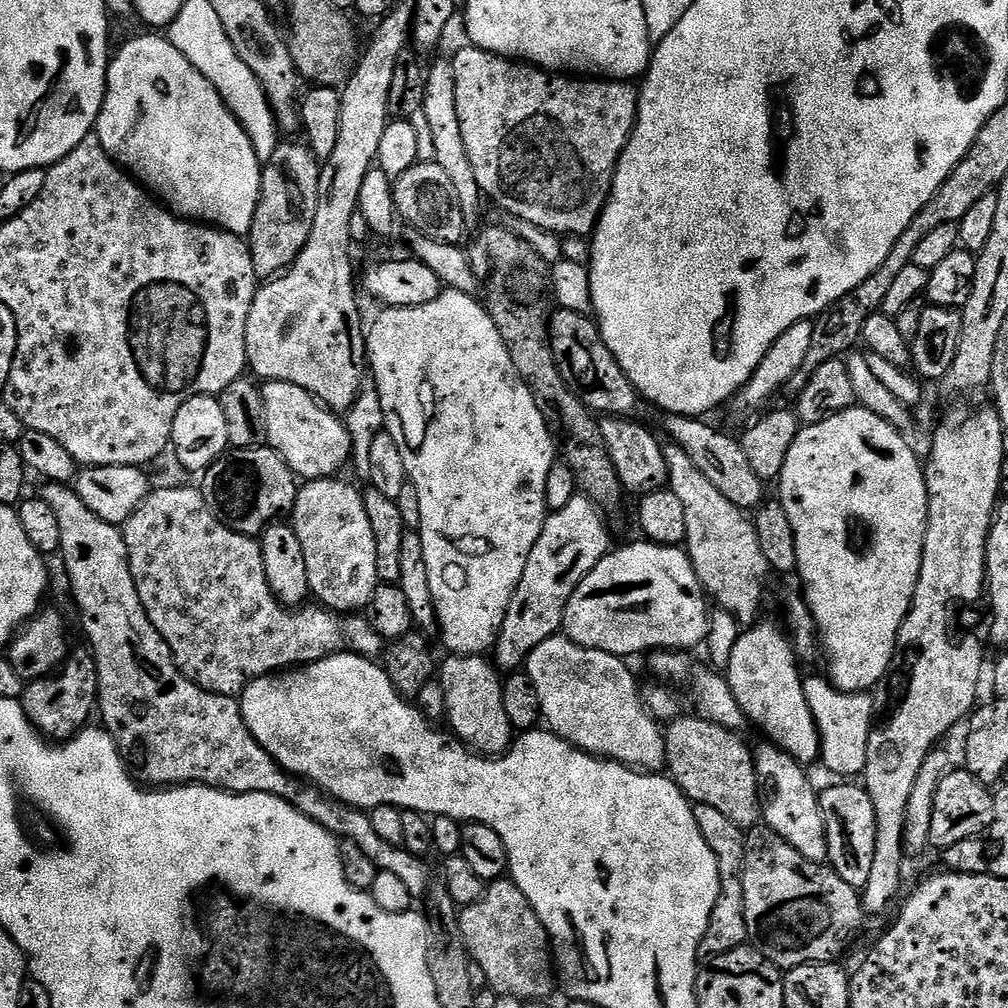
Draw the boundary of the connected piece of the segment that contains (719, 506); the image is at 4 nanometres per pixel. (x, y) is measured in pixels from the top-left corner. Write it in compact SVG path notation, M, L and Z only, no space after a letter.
M668 442L664 444L664 457L666 458L666 470L668 471L667 487L682 501L684 513L686 513L686 538L683 547L686 549L690 562L700 579L700 585L705 593L713 601L716 600L723 611L728 612L741 626L751 626L761 619L760 599L764 596L764 587L768 584L770 569L766 562L766 554L762 554L762 546L758 546L758 534L756 525L746 517L745 509L734 506L730 498L725 498L722 490L716 487L702 475L702 470L694 466L694 458L682 450L682 446Z

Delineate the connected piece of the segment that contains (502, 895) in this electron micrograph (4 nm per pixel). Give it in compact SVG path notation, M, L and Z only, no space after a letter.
M511 879L493 880L485 887L484 897L460 912L462 938L472 963L482 966L488 987L498 996L531 1002L544 1000L554 988L554 957L548 932L538 914L526 902L526 894Z

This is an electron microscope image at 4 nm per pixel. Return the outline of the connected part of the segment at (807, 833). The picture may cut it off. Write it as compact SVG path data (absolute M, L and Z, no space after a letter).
M764 742L760 749L757 747L754 755L763 823L771 832L778 833L787 844L794 846L802 858L810 858L810 862L815 864L824 864L828 858L828 835L820 809L820 797L804 773L807 772L805 765L771 742Z

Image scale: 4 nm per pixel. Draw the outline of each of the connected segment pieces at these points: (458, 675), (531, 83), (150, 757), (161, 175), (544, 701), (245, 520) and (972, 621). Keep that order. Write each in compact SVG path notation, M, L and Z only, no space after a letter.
M484 656L445 657L444 665L438 668L438 681L444 688L447 727L457 740L481 756L504 755L512 746L514 729L510 718L506 718L506 706L502 706L504 685L495 663Z
M475 46L460 48L456 56L451 57L454 70L454 91L458 94L458 123L462 125L462 142L466 142L466 154L470 154L470 166L474 166L474 178L478 178L478 186L485 197L488 196L500 208L509 212L509 217L525 220L547 232L554 232L561 238L567 236L591 237L596 230L596 223L608 205L608 197L612 195L612 183L620 155L628 145L629 138L636 125L640 94L637 85L622 80L601 80L599 78L573 78L568 74L545 72L544 69L529 66L523 62L508 60L505 56L495 56Z
M51 482L45 483L43 487L38 496L58 517L58 527L62 534L58 556L59 559L64 559L64 568L68 571L68 584L72 587L72 600L80 611L80 628L88 639L87 647L90 649L92 660L96 663L98 716L104 719L102 727L111 734L112 741L116 744L129 773L141 785L151 786L156 790L185 784L204 784L207 788L219 788L222 792L265 792L287 800L299 812L306 814L306 818L318 822L318 826L322 826L333 836L341 841L354 842L354 846L361 848L370 858L370 862L374 862L377 872L394 874L408 887L413 901L423 901L434 883L431 870L424 865L427 864L425 857L410 854L410 850L401 845L383 841L375 832L374 822L367 811L352 808L340 800L333 800L323 792L313 790L297 777L291 776L256 741L254 734L250 734L237 697L202 690L202 686L190 682L190 678L183 676L176 668L176 663L172 661L170 646L166 646L162 634L154 630L138 598L134 574L130 574L123 531L115 524L102 522L102 518L98 518L94 510L88 509L82 498L78 498L75 487Z
M148 34L152 36L136 36L128 40L120 49L115 49L114 55L108 61L108 81L106 82L106 94L102 102L102 110L96 119L94 134L100 139L100 144L106 150L110 159L115 160L125 172L131 174L157 201L163 202L177 216L199 222L205 226L219 228L222 232L229 232L235 236L247 237L251 229L251 222L254 220L256 203L259 200L260 175L262 162L254 154L254 146L242 130L240 121L236 115L224 105L220 92L205 76L198 74L190 62L175 46L160 34Z
M557 634L546 638L546 642L542 642L538 646L534 646L534 650L528 656L526 665L526 674L530 678L530 682L534 682L534 690L538 690L538 702L540 703L540 714L543 723L547 725L551 731L555 732L557 736L562 737L563 740L568 740L576 748L580 748L584 752L589 752L592 756L598 756L605 760L616 760L619 764L627 764L635 766L637 769L645 772L659 773L666 764L666 746L664 745L664 733L661 725L658 723L655 716L644 707L644 697L642 695L642 688L636 685L636 680L632 677L632 672L627 668L625 661L621 657L614 654L606 654L597 648L583 648L569 640L563 634Z
M232 448L219 456L202 474L206 506L230 530L259 537L271 524L291 513L298 491L298 478L273 448Z
M988 406L981 412L972 412L967 416L964 412L956 412L953 416L948 416L936 428L936 433L932 436L932 453L924 464L924 481L928 487L928 525L926 526L926 538L924 539L924 549L922 550L922 570L920 571L920 581L914 590L914 598L910 610L900 627L900 633L896 639L897 649L901 653L908 655L908 685L904 688L904 693L900 696L900 701L892 708L892 717L885 724L877 723L870 734L870 742L866 748L866 766L862 773L862 786L870 794L870 802L874 802L874 818L876 819L876 837L874 838L874 863L870 869L870 879L866 881L866 886L862 890L862 903L864 911L869 917L880 916L892 904L892 899L900 892L900 879L904 876L904 860L906 853L904 850L904 827L906 826L906 806L910 803L910 793L914 791L914 782L918 779L918 770L922 770L922 762L937 747L936 744L959 720L967 721L977 707L978 699L976 695L980 692L980 675L984 672L984 644L980 641L980 636L972 632L980 624L980 616L976 613L976 603L986 596L986 581L988 571L986 570L986 558L988 557L988 535L992 529L992 522L996 514L996 509L1002 499L1000 490L1000 479L1002 478L1002 462L1006 459L1004 452L1004 436L1006 430L1002 426L1000 416L996 413L995 407Z

